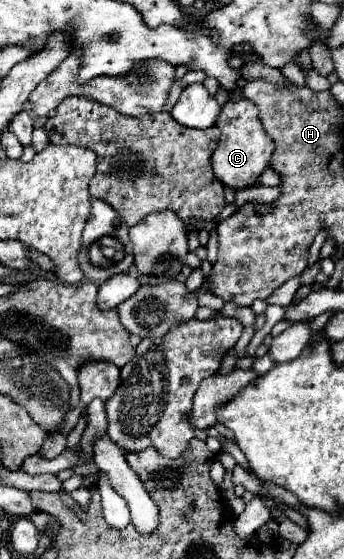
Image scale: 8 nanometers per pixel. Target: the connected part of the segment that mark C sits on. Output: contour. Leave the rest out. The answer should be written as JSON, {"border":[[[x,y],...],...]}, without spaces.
{"border":[[[245,97],[239,101],[227,101],[227,105],[219,113],[217,127],[221,129],[221,139],[211,157],[217,179],[225,187],[231,187],[237,191],[257,185],[259,175],[269,167],[275,145],[259,121],[259,111],[257,111],[255,103],[251,103]]]}

